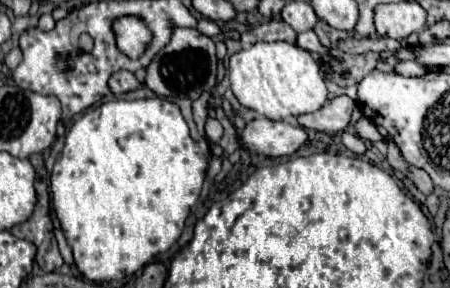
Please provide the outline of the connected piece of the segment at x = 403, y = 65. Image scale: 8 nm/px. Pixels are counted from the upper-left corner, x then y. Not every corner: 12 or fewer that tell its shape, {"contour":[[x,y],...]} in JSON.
{"contour":[[399,62],[401,76],[423,76],[427,70],[419,62]]}

